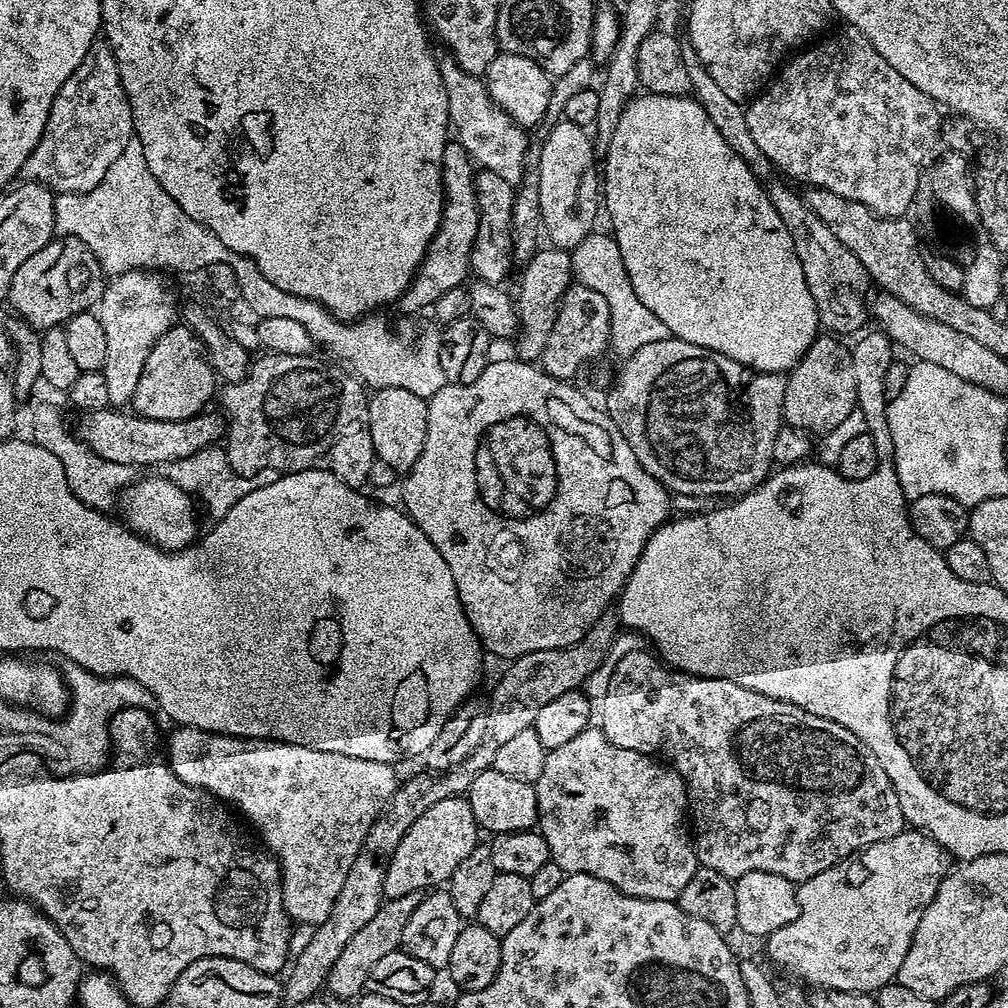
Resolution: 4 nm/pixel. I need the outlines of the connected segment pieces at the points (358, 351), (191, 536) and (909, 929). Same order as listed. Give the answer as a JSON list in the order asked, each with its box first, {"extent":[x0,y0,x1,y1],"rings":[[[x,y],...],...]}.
[{"extent":[260,277,448,389],"rings":[[[266,277],[260,280],[260,296],[268,296],[268,312],[272,312],[272,318],[291,318],[299,325],[306,326],[306,334],[310,334],[313,345],[320,347],[321,344],[337,356],[334,358],[369,389],[420,386],[416,384],[439,386],[448,383],[442,370],[439,327],[422,329],[411,344],[408,340],[399,340],[380,321],[372,320],[376,318],[361,318],[355,322],[340,320],[310,298],[298,298],[294,294],[286,294],[286,290],[278,290],[278,286],[274,286]]]},{"extent":[118,474,197,553],"rings":[[[152,474],[149,480],[137,479],[124,488],[118,496],[119,515],[123,523],[138,536],[151,540],[159,548],[171,553],[191,548],[197,539],[196,516],[192,513],[193,497],[171,484],[163,475]]]},{"extent":[766,830,950,994],"rings":[[[905,830],[899,832],[894,838],[886,838],[882,842],[874,842],[868,848],[863,848],[861,852],[855,852],[855,854],[848,856],[845,860],[838,861],[834,866],[830,866],[830,870],[822,870],[822,874],[814,874],[814,878],[803,881],[797,887],[796,897],[800,903],[800,913],[798,918],[794,918],[794,922],[782,926],[782,930],[778,930],[772,936],[767,937],[766,944],[768,944],[769,958],[774,963],[783,966],[792,975],[798,976],[808,984],[812,984],[808,986],[813,989],[829,988],[830,990],[876,994],[880,988],[886,987],[887,984],[895,981],[898,970],[902,966],[902,958],[906,958],[906,954],[910,950],[910,942],[918,930],[918,922],[922,922],[922,914],[930,906],[938,886],[950,871],[948,863],[950,863],[950,857],[944,851],[943,846],[938,842],[934,842],[927,832],[917,832],[915,830]]]}]

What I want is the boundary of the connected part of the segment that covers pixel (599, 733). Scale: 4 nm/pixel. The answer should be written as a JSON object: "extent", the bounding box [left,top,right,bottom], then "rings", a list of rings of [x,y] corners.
{"extent":[534,726,698,901],"rings":[[[596,726],[584,728],[582,734],[574,734],[574,738],[570,738],[570,742],[565,742],[563,746],[551,749],[544,758],[542,778],[538,778],[534,785],[538,798],[538,810],[540,811],[538,831],[546,838],[546,846],[550,846],[551,860],[558,866],[562,866],[562,870],[566,874],[574,872],[590,874],[594,878],[602,878],[606,882],[610,882],[610,886],[614,886],[619,892],[625,892],[638,898],[679,901],[682,890],[686,890],[686,882],[690,882],[690,878],[694,878],[698,867],[696,845],[690,835],[689,821],[686,819],[689,815],[688,791],[683,778],[677,774],[675,768],[659,759],[656,759],[657,761],[651,760],[648,756],[651,755],[647,751],[638,748],[626,750],[614,746],[614,742],[610,742],[610,738],[606,738],[604,731]]]}

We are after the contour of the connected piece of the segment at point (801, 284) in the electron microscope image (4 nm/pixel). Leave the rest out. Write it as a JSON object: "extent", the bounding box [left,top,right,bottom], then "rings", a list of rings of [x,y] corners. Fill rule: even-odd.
{"extent":[602,92,822,374],"rings":[[[650,92],[636,94],[628,101],[614,129],[607,155],[602,160],[602,208],[606,216],[608,212],[608,220],[612,223],[610,232],[616,237],[618,250],[622,250],[622,262],[626,266],[626,274],[630,274],[630,286],[634,286],[634,294],[642,298],[642,306],[646,306],[646,310],[666,322],[669,333],[675,339],[726,354],[726,358],[734,358],[734,362],[754,368],[757,372],[781,374],[791,372],[802,354],[806,354],[808,347],[815,342],[822,328],[819,312],[806,284],[802,264],[795,254],[794,241],[786,223],[771,204],[762,180],[751,172],[743,158],[730,150],[730,146],[718,134],[717,127],[710,122],[706,110],[691,95],[663,96]]]}

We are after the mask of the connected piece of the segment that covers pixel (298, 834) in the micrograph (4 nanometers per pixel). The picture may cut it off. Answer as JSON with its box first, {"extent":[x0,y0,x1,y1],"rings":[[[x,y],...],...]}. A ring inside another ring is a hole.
{"extent":[166,726,397,925],"rings":[[[179,726],[171,730],[173,732],[168,740],[166,755],[168,769],[182,778],[186,786],[206,790],[237,813],[240,811],[256,827],[257,834],[264,839],[263,847],[280,865],[282,902],[289,921],[314,925],[326,922],[367,832],[384,815],[385,808],[396,792],[397,769],[386,762],[370,762],[362,758],[350,758],[346,754],[310,750],[277,740],[223,736],[217,732]]]}

